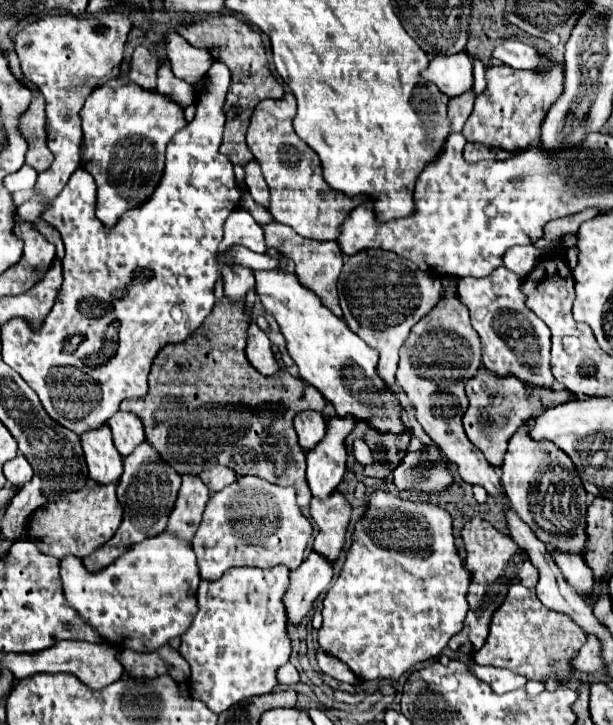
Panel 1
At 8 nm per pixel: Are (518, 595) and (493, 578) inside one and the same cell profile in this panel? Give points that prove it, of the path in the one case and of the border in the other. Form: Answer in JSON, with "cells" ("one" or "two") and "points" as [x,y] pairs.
{"cells":"two","points":[[473,655],[483,648],[489,636],[493,615],[497,612],[497,609],[501,608],[509,587],[514,584],[523,584],[525,587],[534,588]]}

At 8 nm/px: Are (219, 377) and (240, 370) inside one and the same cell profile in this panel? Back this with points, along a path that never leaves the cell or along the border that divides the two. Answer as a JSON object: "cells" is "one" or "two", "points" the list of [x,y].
{"cells":"one","points":[[227,369]]}

